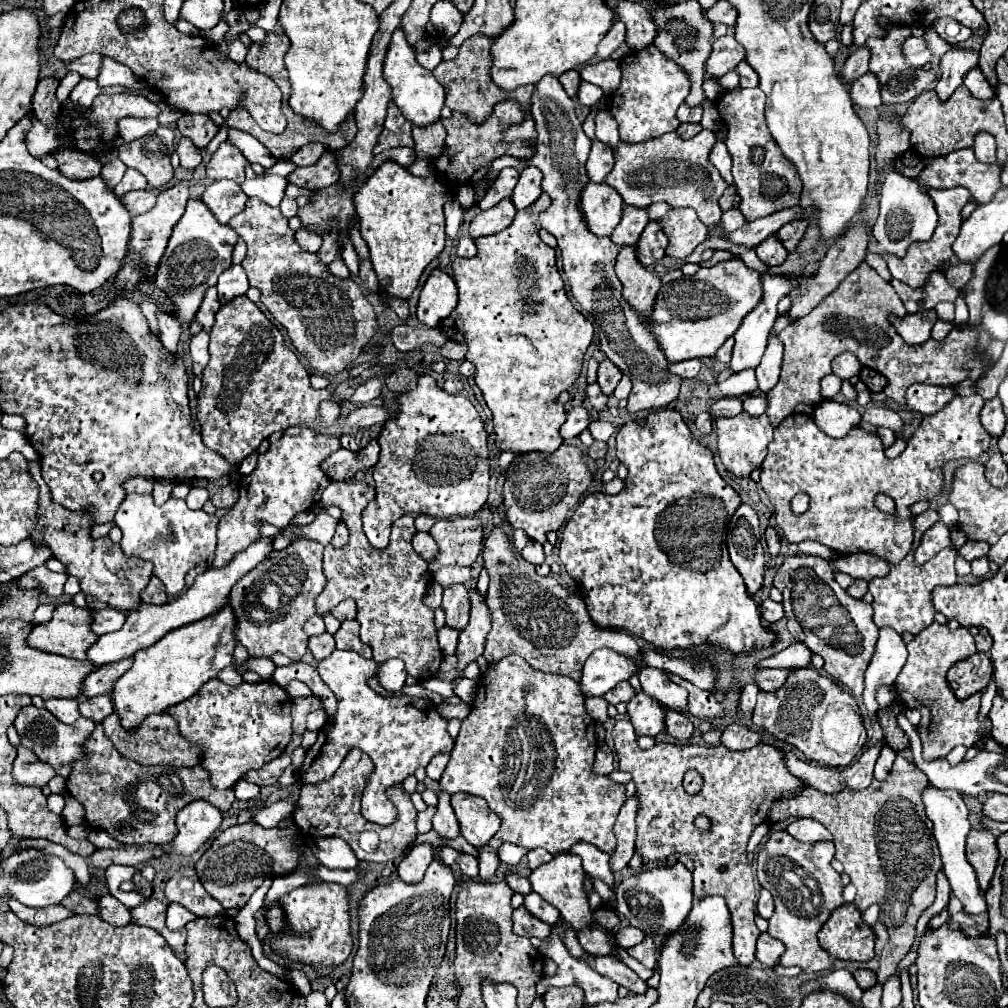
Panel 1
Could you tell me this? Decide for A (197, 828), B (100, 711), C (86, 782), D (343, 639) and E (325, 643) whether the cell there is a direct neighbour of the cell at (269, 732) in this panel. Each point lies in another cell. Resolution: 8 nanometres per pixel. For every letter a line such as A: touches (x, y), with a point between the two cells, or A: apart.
A: apart
B: apart
C: touches (211, 782)
D: apart
E: apart

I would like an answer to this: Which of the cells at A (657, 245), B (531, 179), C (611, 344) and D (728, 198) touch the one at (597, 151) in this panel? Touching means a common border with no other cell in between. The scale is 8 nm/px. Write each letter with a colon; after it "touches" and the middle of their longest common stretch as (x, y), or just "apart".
A: apart
B: apart
C: touches (585, 162)
D: apart

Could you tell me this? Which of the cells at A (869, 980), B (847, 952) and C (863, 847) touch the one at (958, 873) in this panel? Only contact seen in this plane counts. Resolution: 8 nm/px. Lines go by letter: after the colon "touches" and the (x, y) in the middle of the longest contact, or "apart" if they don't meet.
A: apart
B: apart
C: touches (931, 827)

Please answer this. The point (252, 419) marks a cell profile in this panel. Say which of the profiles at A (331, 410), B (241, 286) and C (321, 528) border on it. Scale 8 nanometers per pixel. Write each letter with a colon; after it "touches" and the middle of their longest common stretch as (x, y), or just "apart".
A: touches (319, 408)
B: touches (232, 299)
C: apart

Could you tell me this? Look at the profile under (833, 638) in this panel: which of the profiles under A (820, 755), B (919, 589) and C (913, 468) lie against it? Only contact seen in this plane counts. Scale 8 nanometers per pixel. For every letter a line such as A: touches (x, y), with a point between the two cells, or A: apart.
A: touches (840, 684)
B: touches (872, 617)
C: touches (866, 553)

